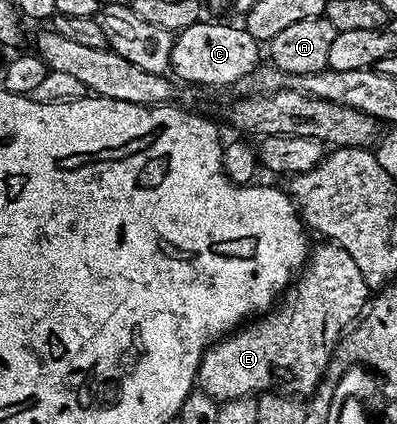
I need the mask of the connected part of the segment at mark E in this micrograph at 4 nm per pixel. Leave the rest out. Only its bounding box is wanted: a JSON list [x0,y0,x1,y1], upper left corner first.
[194,241,370,401]

